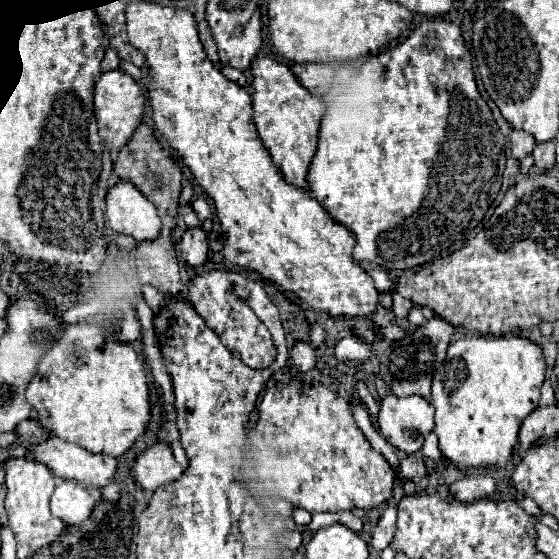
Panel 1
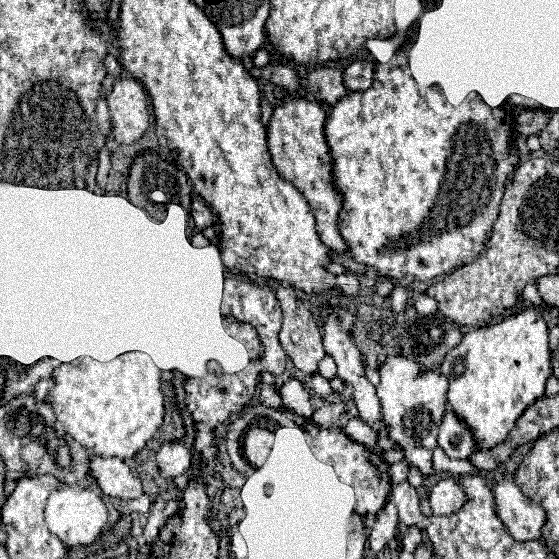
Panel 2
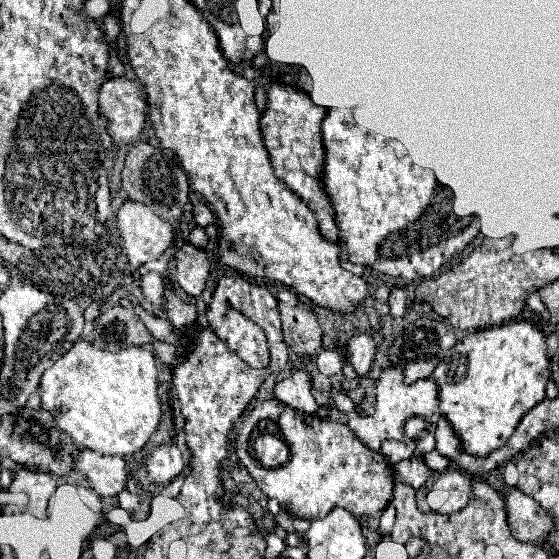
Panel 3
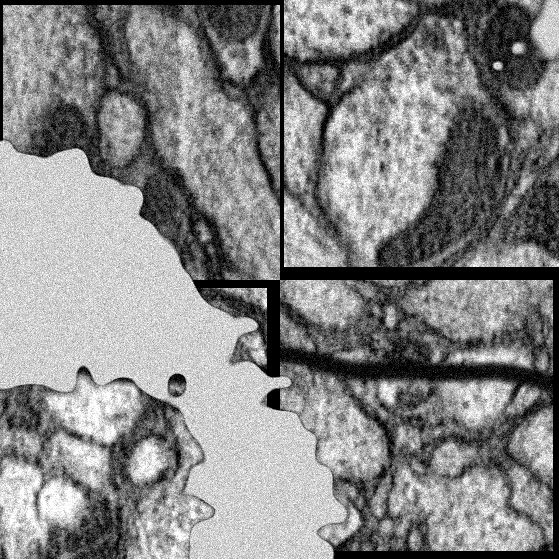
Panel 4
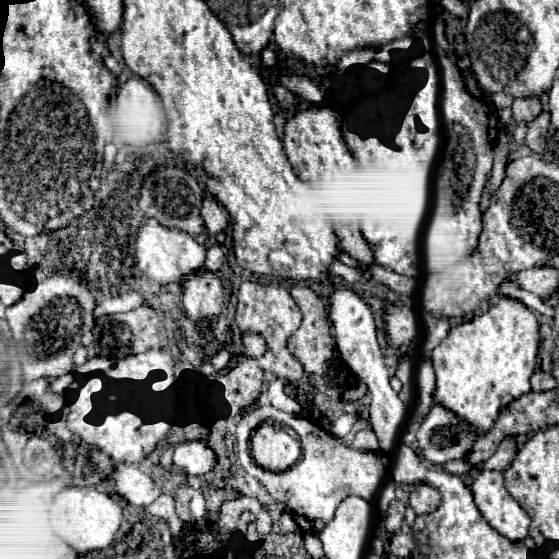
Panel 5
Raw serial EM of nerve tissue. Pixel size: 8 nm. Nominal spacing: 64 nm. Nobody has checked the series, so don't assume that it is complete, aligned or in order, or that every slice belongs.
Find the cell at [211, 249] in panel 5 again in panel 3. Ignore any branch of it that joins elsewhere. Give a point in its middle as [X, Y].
[198, 237]

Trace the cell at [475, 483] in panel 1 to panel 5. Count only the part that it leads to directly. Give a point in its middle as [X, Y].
[425, 498]

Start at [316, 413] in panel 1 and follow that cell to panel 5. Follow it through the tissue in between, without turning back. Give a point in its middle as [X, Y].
[332, 469]

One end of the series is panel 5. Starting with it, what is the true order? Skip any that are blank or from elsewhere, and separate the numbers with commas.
5, 2, 3, 4, 1

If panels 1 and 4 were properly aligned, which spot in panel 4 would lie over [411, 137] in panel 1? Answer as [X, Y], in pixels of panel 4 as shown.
[414, 137]

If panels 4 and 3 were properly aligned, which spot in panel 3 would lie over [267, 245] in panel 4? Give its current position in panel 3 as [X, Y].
[266, 223]

